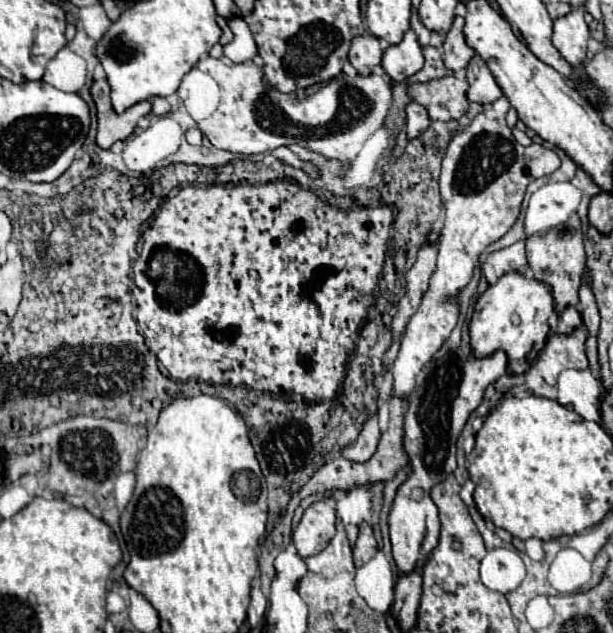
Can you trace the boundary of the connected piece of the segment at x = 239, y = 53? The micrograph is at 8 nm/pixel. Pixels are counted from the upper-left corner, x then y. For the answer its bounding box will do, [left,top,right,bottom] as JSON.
[224,17,258,63]

